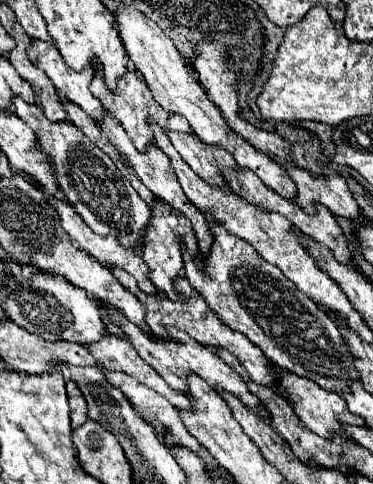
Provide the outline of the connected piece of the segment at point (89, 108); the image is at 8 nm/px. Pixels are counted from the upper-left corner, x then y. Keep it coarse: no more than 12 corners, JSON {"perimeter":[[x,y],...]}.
{"perimeter":[[33,40],[29,60],[61,98],[95,122],[103,106],[89,92],[93,70],[73,72],[59,50]]}

